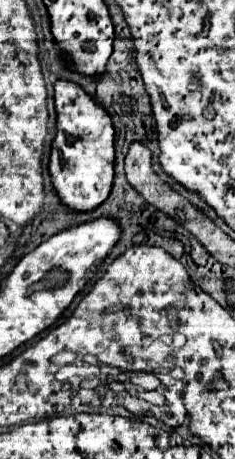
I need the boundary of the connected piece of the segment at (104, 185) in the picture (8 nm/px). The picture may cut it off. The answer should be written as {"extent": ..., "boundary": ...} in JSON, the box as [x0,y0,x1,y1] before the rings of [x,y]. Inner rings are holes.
{"extent":[49,81,115,211],"boundary":[[[69,81],[55,83],[57,135],[51,145],[49,173],[59,201],[69,211],[93,211],[109,195],[113,185],[115,129],[109,113],[95,103],[79,85]]]}

